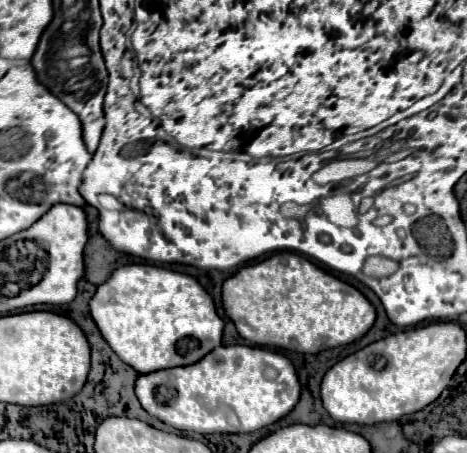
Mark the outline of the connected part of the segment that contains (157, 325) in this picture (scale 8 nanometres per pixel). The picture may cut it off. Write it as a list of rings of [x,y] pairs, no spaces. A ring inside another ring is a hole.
[[[151,264],[117,268],[89,302],[91,316],[111,350],[139,374],[189,366],[221,344],[223,320],[195,278]]]

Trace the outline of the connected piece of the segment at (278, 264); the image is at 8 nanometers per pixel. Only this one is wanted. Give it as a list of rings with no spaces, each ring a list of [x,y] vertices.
[[[293,252],[273,254],[227,278],[223,282],[223,306],[247,342],[301,354],[351,344],[365,336],[375,322],[373,304],[355,286]]]

